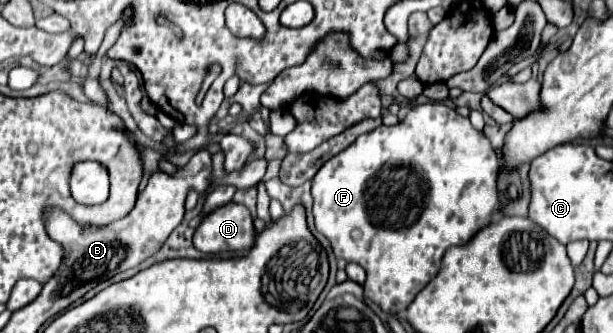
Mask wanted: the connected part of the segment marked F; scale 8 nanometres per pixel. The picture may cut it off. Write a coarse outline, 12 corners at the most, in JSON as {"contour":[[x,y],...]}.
{"contour":[[424,103],[312,179],[316,231],[400,315],[500,213],[498,157]]}

